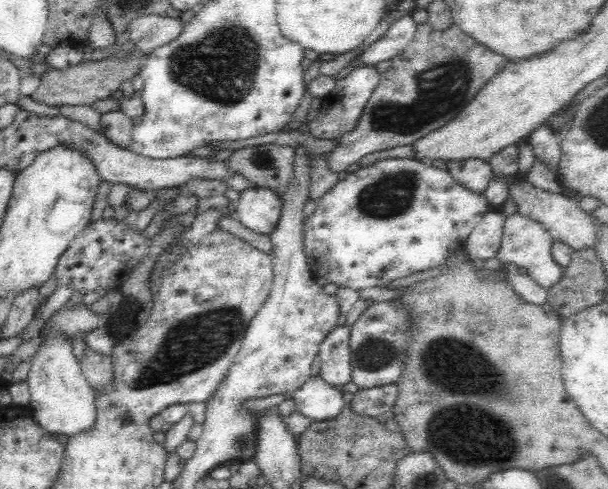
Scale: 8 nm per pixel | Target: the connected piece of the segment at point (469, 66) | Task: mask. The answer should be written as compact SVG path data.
M430 23L417 25L415 39L392 59L392 67L382 73L380 84L374 89L355 126L335 140L336 148L328 158L334 172L345 171L363 157L385 149L410 146L424 135L446 125L456 113L472 101L498 73L508 66L508 60L476 43L453 24L444 30L434 30Z

